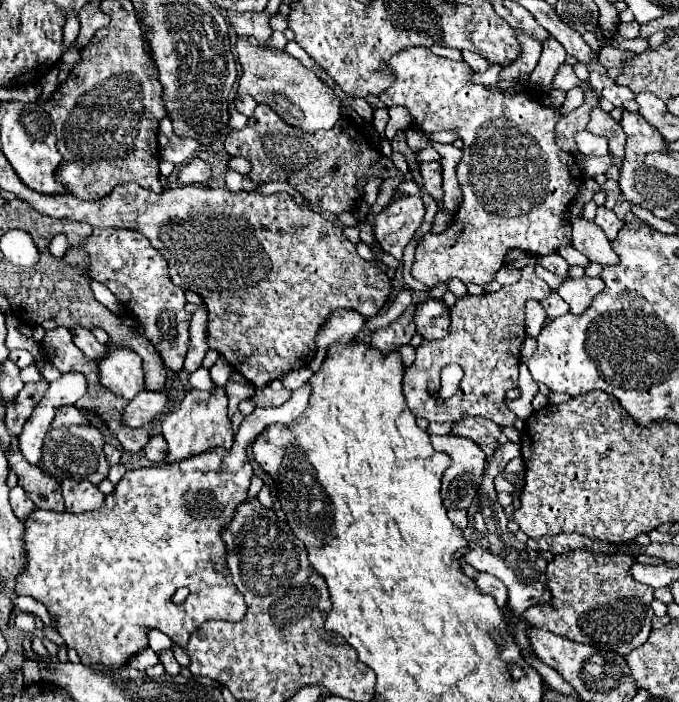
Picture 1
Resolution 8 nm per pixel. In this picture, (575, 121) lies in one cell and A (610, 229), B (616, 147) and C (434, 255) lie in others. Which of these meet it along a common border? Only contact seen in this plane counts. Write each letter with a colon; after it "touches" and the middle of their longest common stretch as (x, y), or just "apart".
A: apart
B: touches (589, 115)
C: touches (557, 144)

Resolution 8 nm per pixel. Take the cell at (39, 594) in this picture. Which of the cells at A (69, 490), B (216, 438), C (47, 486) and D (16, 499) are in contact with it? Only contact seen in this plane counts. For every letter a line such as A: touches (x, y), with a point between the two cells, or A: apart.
A: touches (89, 510)
B: touches (203, 451)
C: touches (49, 509)
D: touches (29, 516)

